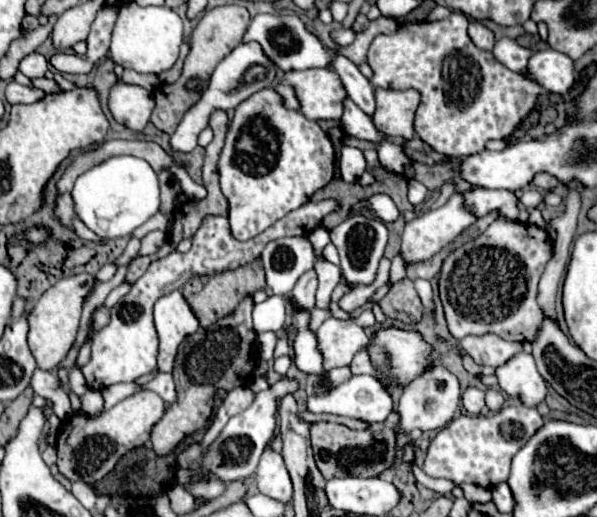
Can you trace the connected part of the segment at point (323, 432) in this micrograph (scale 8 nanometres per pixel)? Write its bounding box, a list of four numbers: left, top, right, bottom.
[310,413,398,479]

